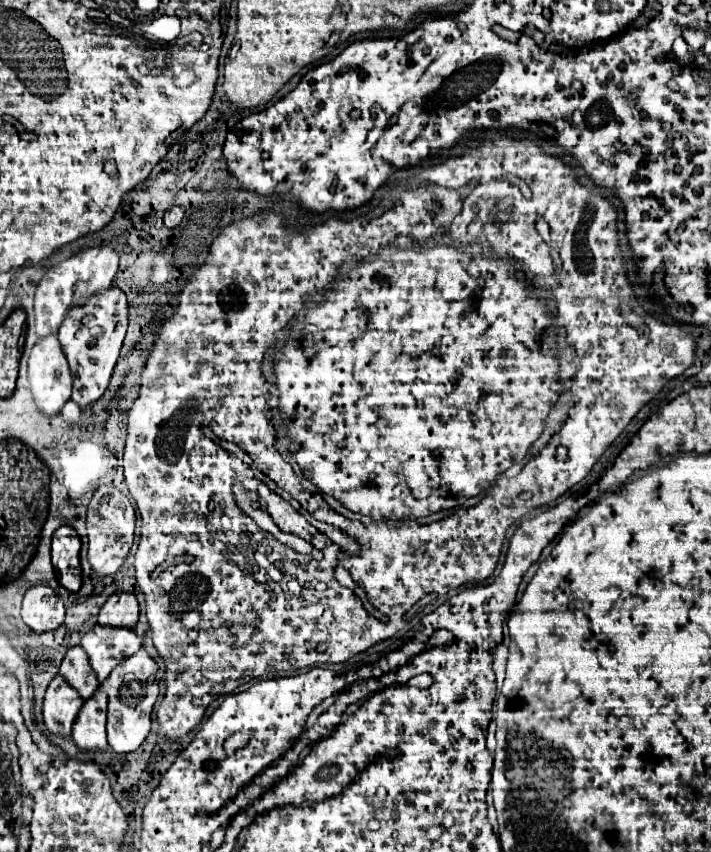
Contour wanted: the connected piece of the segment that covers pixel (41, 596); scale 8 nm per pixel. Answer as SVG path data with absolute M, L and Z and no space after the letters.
M34 584L24 594L22 618L34 632L56 630L64 622L64 602L48 584Z

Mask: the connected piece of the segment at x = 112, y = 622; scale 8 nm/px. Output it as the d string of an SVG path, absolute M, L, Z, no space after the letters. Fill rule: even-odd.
M130 592L112 594L98 614L102 626L124 626L134 628L138 622L138 600Z

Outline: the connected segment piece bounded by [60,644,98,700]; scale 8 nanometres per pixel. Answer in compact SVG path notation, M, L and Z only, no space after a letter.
M80 644L72 646L66 652L62 666L60 666L60 674L70 682L72 688L76 688L80 692L80 696L84 700L88 700L98 688L98 678L96 678L96 674L92 674L92 666Z

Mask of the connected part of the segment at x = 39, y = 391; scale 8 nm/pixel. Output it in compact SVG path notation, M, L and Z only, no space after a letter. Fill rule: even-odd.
M50 334L48 338L40 338L34 344L30 352L30 360L28 360L28 378L30 378L32 394L40 412L46 416L56 416L72 394L72 374L68 370L68 362L64 358L64 352L56 334Z

